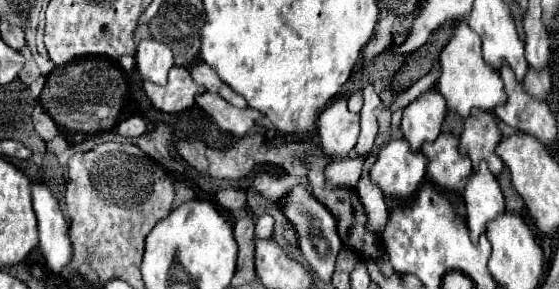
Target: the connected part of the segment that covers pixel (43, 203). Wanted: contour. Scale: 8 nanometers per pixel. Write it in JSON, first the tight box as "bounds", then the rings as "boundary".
{"bounds":[31,183,71,273],"boundary":[[[31,183],[33,211],[39,221],[39,247],[51,273],[63,273],[71,261],[71,243],[67,239],[67,221],[57,199],[43,183]]]}

